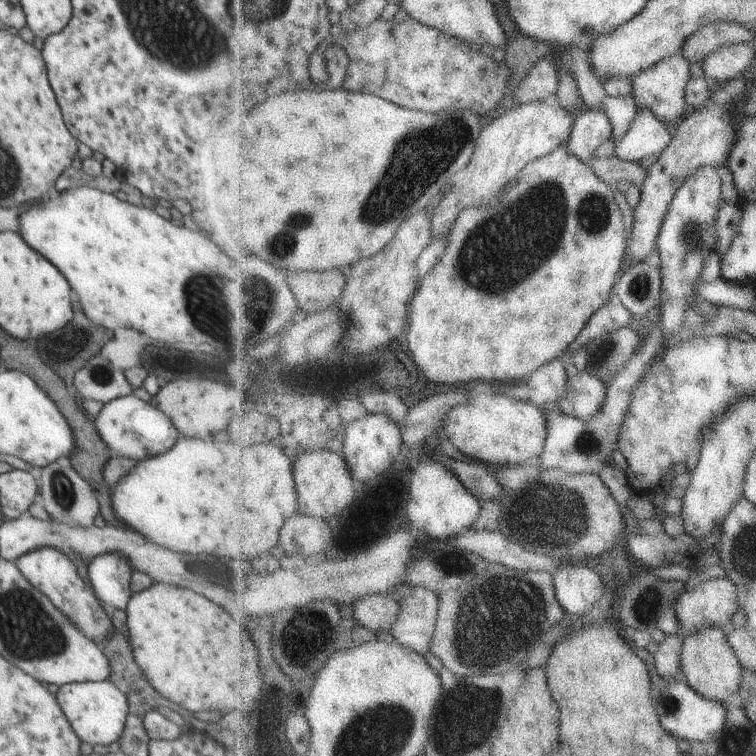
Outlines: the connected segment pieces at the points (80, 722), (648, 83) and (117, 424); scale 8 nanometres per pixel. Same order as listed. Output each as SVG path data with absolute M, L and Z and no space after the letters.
M109 679L98 682L79 682L59 686L56 692L56 702L60 704L67 722L70 722L72 730L78 734L80 742L90 746L110 746L118 742L129 713L129 704L126 695L118 690Z
M678 51L676 56L667 58L655 64L652 68L648 68L644 74L635 78L635 88L633 95L638 102L638 112L644 108L652 108L656 112L656 116L669 126L674 120L679 123L686 116L685 106L685 88L691 79L690 64L682 52Z
M134 394L115 398L103 404L98 416L92 419L102 442L108 446L112 454L137 461L170 450L180 436L174 423L164 412Z

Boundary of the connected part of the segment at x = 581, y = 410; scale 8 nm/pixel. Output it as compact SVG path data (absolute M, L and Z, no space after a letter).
M582 372L576 380L569 381L568 392L562 400L562 414L572 415L588 422L602 412L608 396L608 384L602 378Z

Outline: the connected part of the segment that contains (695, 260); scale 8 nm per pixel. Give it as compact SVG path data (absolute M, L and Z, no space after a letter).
M704 165L690 175L678 189L678 194L670 206L665 218L658 250L660 251L662 269L662 323L668 332L667 336L674 336L683 325L686 325L686 312L695 308L699 301L694 294L697 284L702 284L702 269L711 252L717 250L718 230L716 217L719 209L720 186L722 180L715 166Z

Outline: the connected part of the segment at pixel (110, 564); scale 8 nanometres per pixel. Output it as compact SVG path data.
M118 552L96 557L87 568L88 584L104 608L125 611L132 596L130 577L133 568Z

